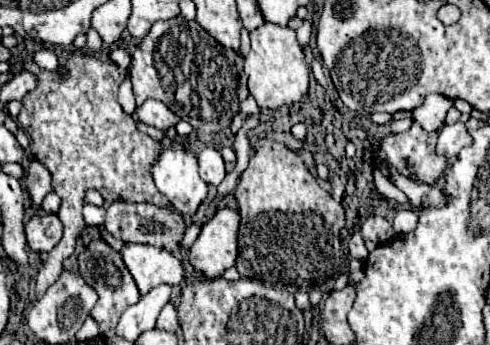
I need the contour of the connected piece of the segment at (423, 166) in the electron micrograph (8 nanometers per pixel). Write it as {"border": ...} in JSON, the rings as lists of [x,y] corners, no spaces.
{"border":[[[412,122],[410,130],[400,132],[400,134],[388,134],[384,138],[380,138],[376,142],[376,152],[366,152],[364,154],[364,162],[368,162],[370,166],[378,168],[388,180],[390,180],[390,168],[396,168],[402,176],[412,178],[412,180],[420,180],[426,184],[436,184],[438,178],[442,176],[444,168],[446,168],[446,158],[436,154],[436,140],[438,140],[438,132],[424,132],[424,128],[418,122]]]}

